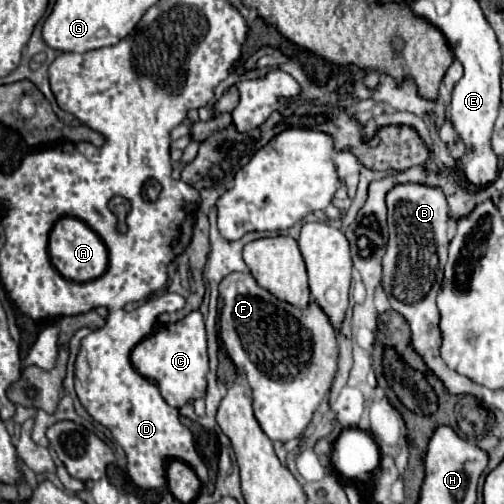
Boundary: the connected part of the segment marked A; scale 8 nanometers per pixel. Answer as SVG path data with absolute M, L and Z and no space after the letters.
M61 217L53 231L49 235L48 251L50 259L53 259L53 267L71 281L91 281L97 279L105 273L107 263L109 263L109 255L107 255L107 247L105 243L99 239L99 235L89 229L81 219L75 217Z

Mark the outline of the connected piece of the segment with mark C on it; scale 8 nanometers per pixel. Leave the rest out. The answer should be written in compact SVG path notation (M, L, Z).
M201 311L189 313L185 319L177 323L167 323L153 335L145 337L131 351L131 363L143 377L157 383L163 399L171 407L183 407L189 401L205 397L209 357L207 357L205 317L201 315Z

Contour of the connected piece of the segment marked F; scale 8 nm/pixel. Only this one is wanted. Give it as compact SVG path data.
M249 271L229 273L219 285L223 297L223 309L219 315L219 337L225 345L227 355L233 363L245 371L247 381L253 389L253 409L261 429L271 441L289 441L303 435L307 425L313 421L313 415L321 407L331 389L331 383L339 369L339 341L337 331L333 329L325 311L309 301L305 309L299 309L291 303L277 299L267 289L259 287L255 277Z

